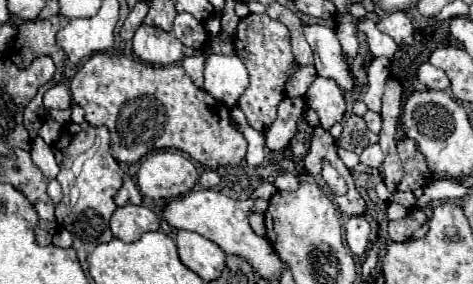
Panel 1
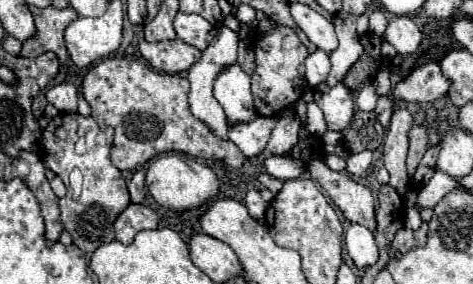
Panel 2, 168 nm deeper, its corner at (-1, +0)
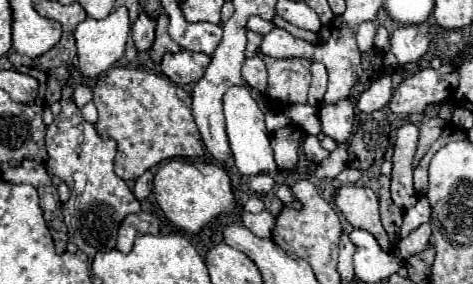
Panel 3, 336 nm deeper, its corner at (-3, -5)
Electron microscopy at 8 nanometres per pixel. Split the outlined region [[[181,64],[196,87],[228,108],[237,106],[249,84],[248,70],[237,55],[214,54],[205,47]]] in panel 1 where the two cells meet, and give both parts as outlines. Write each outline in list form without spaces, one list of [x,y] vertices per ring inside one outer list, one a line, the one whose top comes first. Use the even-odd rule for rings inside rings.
[[[207,47],[202,50],[206,56],[204,68],[204,91],[226,107],[237,106],[249,84],[248,70],[237,55],[211,53]]]
[[[201,51],[197,52],[193,57],[186,57],[181,62],[182,67],[186,70],[186,74],[192,79],[192,83],[200,89],[203,89],[206,60],[206,54]]]

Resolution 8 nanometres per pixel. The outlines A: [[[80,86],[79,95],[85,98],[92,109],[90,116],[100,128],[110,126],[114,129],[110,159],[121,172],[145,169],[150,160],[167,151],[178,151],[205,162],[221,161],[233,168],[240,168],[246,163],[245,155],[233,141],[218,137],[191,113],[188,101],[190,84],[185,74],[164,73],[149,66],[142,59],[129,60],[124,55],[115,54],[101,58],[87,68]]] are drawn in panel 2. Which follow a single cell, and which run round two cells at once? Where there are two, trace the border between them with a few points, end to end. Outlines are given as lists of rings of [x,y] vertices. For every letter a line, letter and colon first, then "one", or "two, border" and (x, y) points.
A: one

